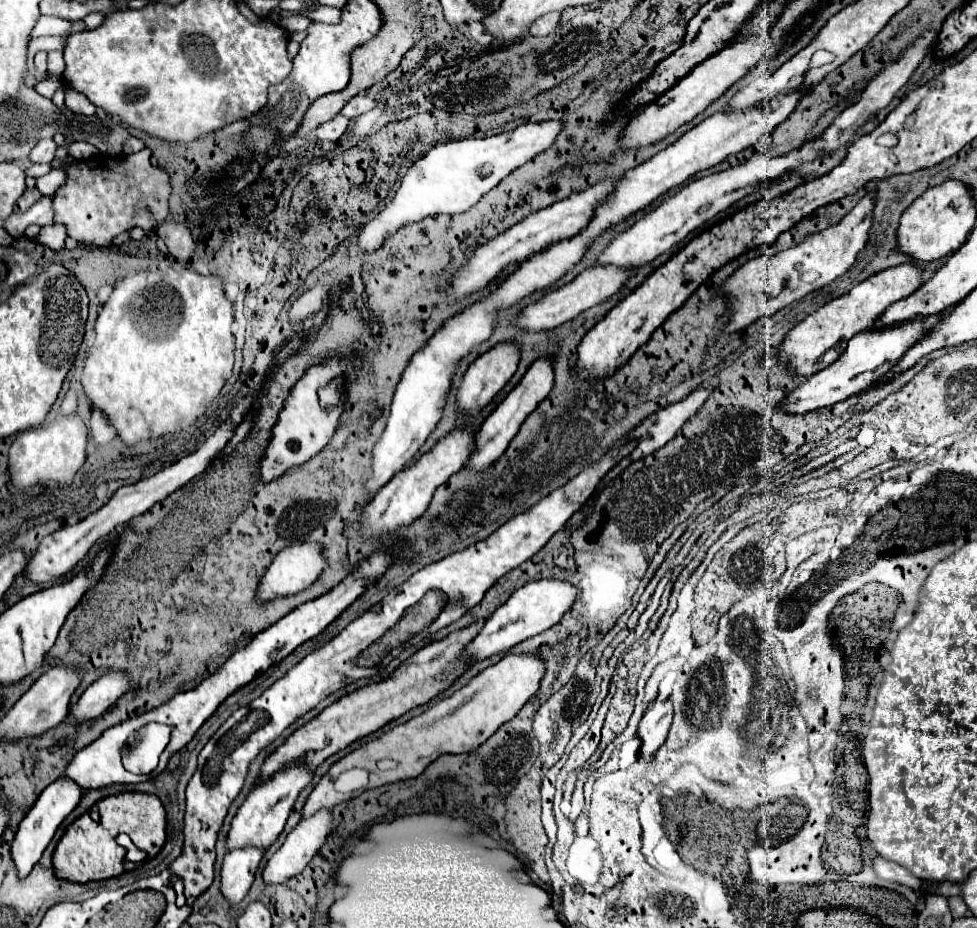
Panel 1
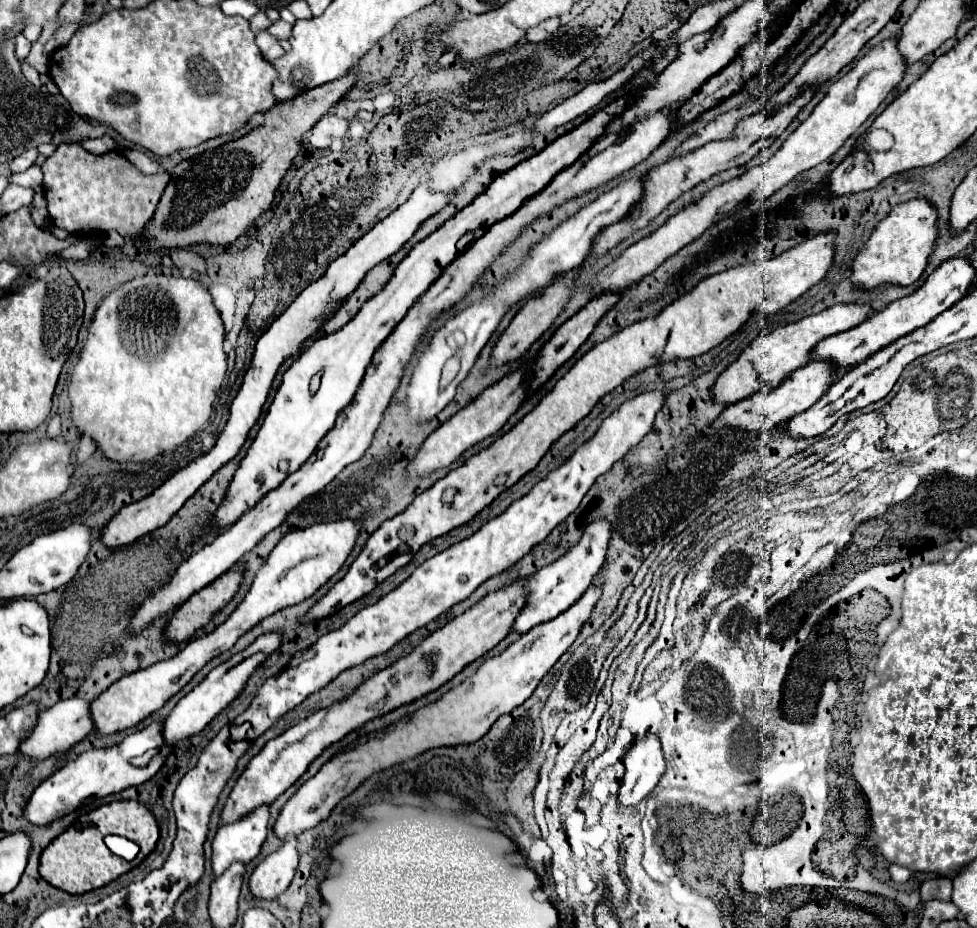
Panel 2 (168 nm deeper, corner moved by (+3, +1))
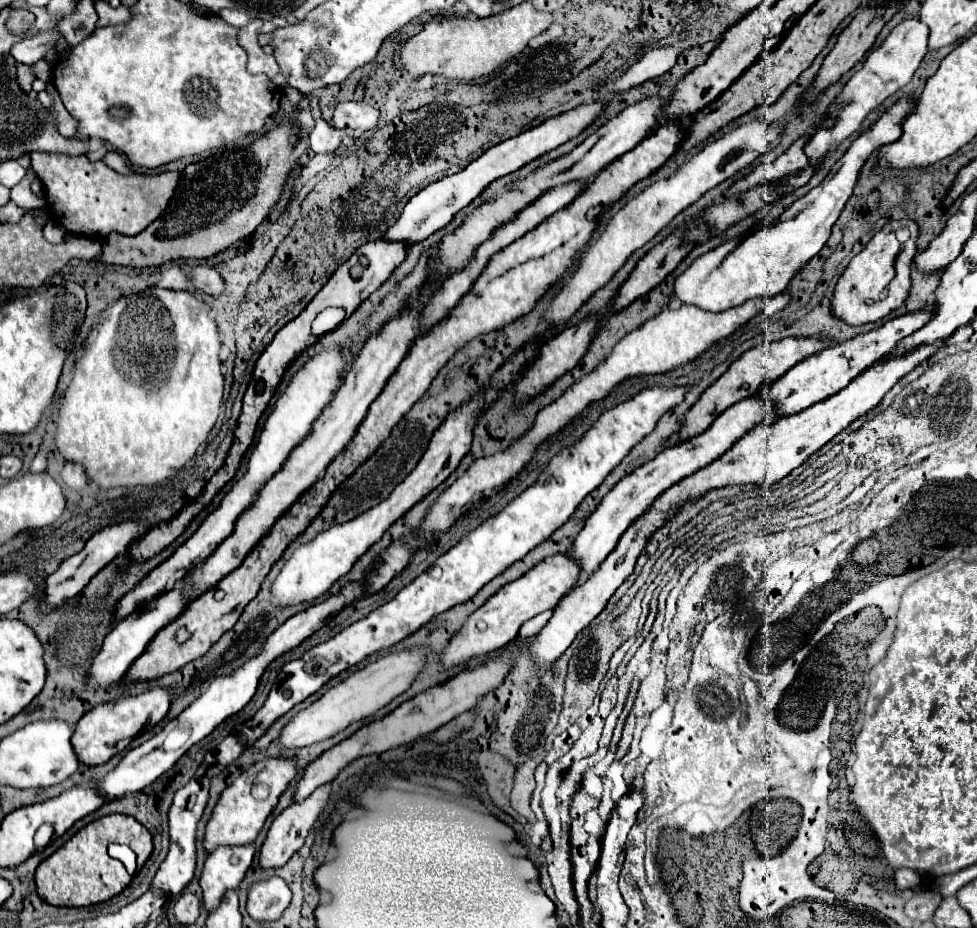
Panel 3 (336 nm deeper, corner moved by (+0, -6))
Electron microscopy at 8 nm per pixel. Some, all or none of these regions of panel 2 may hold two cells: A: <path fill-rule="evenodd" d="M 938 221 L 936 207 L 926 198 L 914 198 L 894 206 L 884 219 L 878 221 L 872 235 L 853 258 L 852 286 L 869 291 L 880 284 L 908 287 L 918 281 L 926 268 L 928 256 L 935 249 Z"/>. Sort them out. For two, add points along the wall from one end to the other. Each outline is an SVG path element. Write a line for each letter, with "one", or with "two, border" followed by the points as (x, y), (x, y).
A: one

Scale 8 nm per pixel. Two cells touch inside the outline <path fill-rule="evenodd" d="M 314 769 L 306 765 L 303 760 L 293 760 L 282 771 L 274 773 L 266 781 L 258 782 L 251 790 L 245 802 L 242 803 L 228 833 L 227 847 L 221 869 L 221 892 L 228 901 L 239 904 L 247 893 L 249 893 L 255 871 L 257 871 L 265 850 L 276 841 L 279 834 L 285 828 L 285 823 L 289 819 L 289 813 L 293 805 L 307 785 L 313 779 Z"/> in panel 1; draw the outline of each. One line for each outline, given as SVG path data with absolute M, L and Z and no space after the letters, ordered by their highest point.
M293 760L282 771L274 773L266 781L258 782L256 787L251 790L245 802L242 803L228 833L227 850L255 846L267 849L276 841L279 834L285 828L285 823L289 819L289 813L293 805L307 785L313 779L314 769L306 765L303 760Z
M247 846L228 850L221 869L221 892L228 901L239 904L249 893L266 849Z

